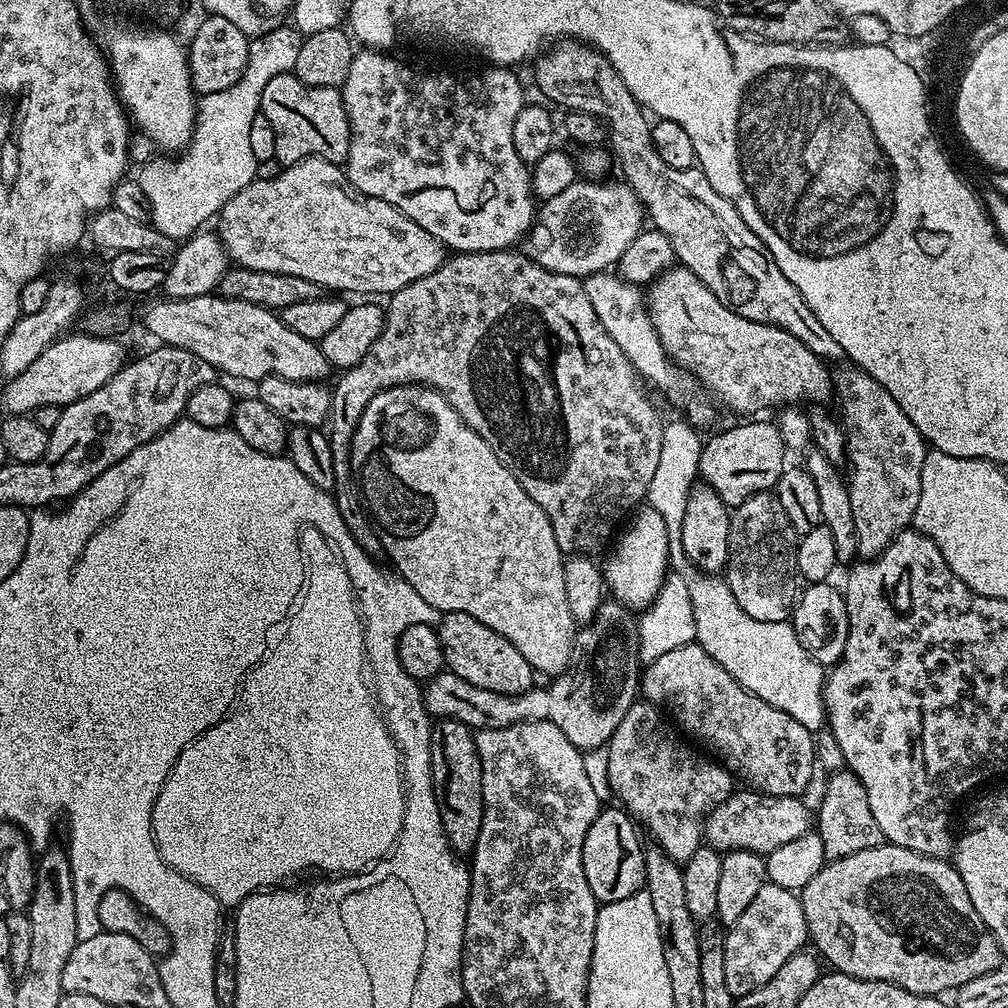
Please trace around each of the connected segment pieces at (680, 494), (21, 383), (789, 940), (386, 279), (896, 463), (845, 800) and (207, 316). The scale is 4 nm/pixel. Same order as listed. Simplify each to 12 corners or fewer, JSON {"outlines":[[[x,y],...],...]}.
{"outlines":[[[668,420],[647,503],[682,540],[686,498],[700,475],[702,436]],[[112,336],[55,340],[4,388],[4,412],[73,404],[126,363]],[[765,882],[724,932],[726,990],[766,986],[809,943],[797,893]],[[317,156],[220,211],[239,267],[402,290],[434,234]],[[870,374],[834,376],[856,550],[911,525],[926,441]],[[847,770],[825,782],[818,831],[825,861],[878,846],[862,782]],[[159,298],[144,324],[217,373],[324,382],[319,343],[273,309]]]}

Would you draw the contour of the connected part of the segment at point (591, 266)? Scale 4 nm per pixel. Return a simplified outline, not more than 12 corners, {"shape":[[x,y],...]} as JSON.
{"shape":[[577,178],[543,201],[522,251],[592,276],[646,224],[630,185]]}

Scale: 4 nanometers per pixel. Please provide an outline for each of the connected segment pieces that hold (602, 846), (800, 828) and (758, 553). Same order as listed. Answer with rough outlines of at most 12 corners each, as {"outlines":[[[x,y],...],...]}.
{"outlines":[[[605,807],[582,842],[601,905],[645,887],[645,845],[623,807]],[[733,791],[704,821],[719,853],[767,854],[814,824],[799,796]],[[776,494],[731,511],[724,579],[758,622],[786,622],[798,534]]]}

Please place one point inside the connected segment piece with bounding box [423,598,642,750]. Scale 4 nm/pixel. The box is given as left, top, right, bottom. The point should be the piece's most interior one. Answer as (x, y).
(586, 702)

